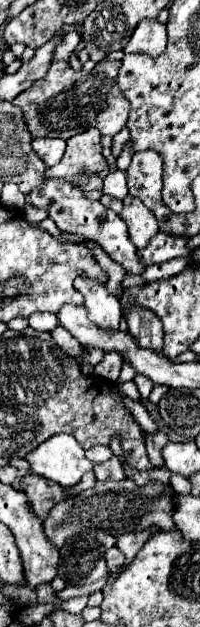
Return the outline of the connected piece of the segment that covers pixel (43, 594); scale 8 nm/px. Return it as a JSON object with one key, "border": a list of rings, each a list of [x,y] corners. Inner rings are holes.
{"border":[[[42,584],[42,586],[38,586],[36,594],[38,594],[38,602],[42,602],[42,604],[46,604],[46,602],[50,602],[50,604],[58,604],[58,602],[60,602],[60,600],[56,598],[56,594],[54,594],[54,590],[52,590],[50,584]]]}

